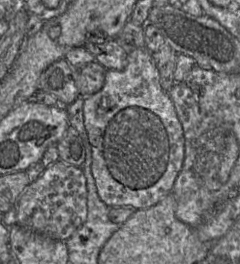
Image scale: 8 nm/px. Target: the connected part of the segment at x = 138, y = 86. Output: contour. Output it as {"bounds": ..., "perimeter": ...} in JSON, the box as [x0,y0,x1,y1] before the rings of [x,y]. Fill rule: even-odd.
{"bounds":[83,46,185,209],"perimeter":[[[144,46],[127,54],[127,63],[122,70],[107,70],[103,87],[96,93],[83,97],[84,99],[84,125],[92,149],[92,174],[95,179],[97,193],[100,199],[109,207],[132,207],[133,209],[146,209],[157,204],[168,194],[172,193],[176,178],[180,173],[185,157],[185,138],[182,124],[177,116],[174,104],[169,93],[164,91],[160,83],[160,75],[155,65],[152,53]]]}

